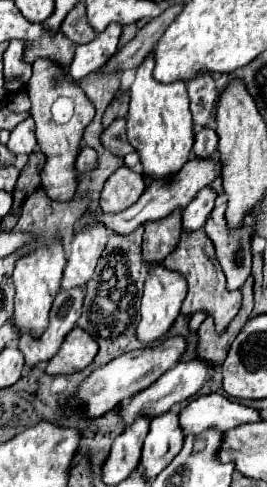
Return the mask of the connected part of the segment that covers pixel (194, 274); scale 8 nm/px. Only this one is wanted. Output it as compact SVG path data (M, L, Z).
M194 231L194 235L182 233L182 239L176 251L170 257L166 257L164 267L170 271L182 273L188 283L188 295L182 303L182 315L192 317L194 313L202 311L206 317L214 319L216 333L222 335L230 325L230 321L238 315L242 295L240 291L226 291L226 277L222 275L222 269L218 267L218 263L214 263L214 245L210 243L210 239L206 239L206 233L204 231Z

